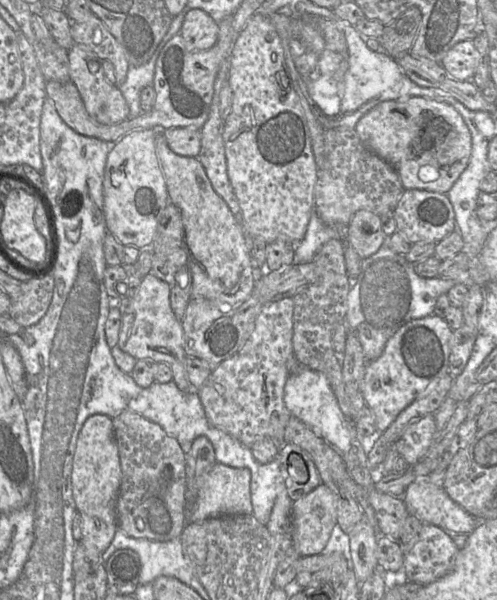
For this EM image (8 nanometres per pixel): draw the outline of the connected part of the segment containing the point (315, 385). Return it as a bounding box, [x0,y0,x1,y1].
[283,367,351,460]

